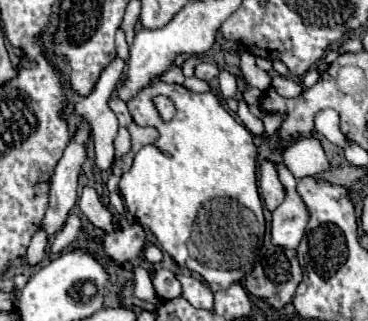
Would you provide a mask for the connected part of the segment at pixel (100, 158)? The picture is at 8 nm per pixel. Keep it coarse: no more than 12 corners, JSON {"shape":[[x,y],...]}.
{"shape":[[116,57],[74,113],[94,129],[94,167],[110,169],[119,123],[108,107],[126,63]]}

